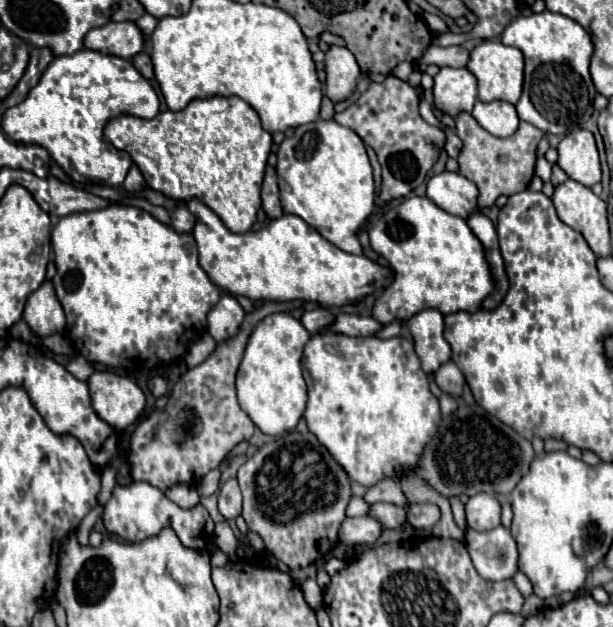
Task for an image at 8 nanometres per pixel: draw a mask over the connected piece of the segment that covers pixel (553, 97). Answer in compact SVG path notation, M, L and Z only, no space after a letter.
M544 10L540 14L518 16L500 36L500 42L514 46L524 54L524 88L516 102L518 118L534 124L546 134L568 134L576 130L592 112L596 88L588 64L592 56L590 36L576 20Z

